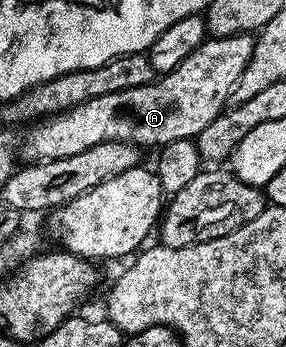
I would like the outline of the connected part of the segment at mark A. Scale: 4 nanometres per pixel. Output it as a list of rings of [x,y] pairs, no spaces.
[[[252,33],[206,39],[193,53],[186,55],[186,59],[182,59],[182,63],[178,63],[174,71],[157,76],[155,81],[142,87],[130,87],[130,91],[114,91],[114,95],[98,95],[98,99],[90,99],[78,107],[67,109],[65,113],[56,113],[53,117],[37,120],[19,142],[19,156],[25,162],[35,163],[66,159],[70,155],[78,155],[78,151],[98,147],[98,143],[103,141],[130,141],[137,147],[159,147],[166,143],[174,143],[174,139],[195,139],[224,112],[229,104],[232,89],[238,83],[242,71],[246,69],[246,63],[250,61],[255,46],[256,37]]]

